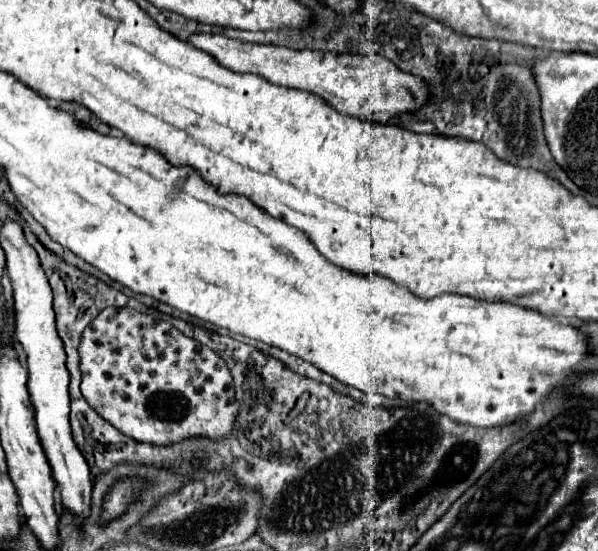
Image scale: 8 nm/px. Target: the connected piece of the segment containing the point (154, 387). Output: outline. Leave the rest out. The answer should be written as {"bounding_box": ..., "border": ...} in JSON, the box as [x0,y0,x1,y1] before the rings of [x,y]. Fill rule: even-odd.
{"bounding_box":[78,306,240,446],"border":[[[128,306],[106,308],[82,332],[78,352],[82,370],[80,390],[84,400],[92,410],[98,412],[98,416],[102,416],[128,438],[146,444],[168,446],[186,438],[224,440],[234,432],[240,402],[234,396],[234,384],[228,366],[224,360],[220,360],[220,356],[216,356],[216,352],[184,336],[172,324]]]}

